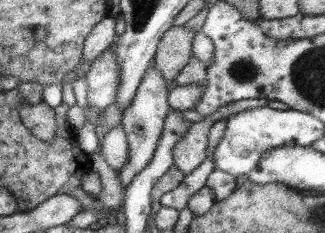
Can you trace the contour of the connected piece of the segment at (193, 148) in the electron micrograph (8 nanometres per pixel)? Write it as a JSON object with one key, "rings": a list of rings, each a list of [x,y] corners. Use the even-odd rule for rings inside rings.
{"rings":[[[264,98],[235,101],[219,107],[218,111],[205,116],[199,123],[191,123],[185,137],[181,138],[171,150],[174,167],[184,175],[193,172],[205,160],[209,129],[217,121],[239,112],[265,107],[267,103],[268,100]]]}

